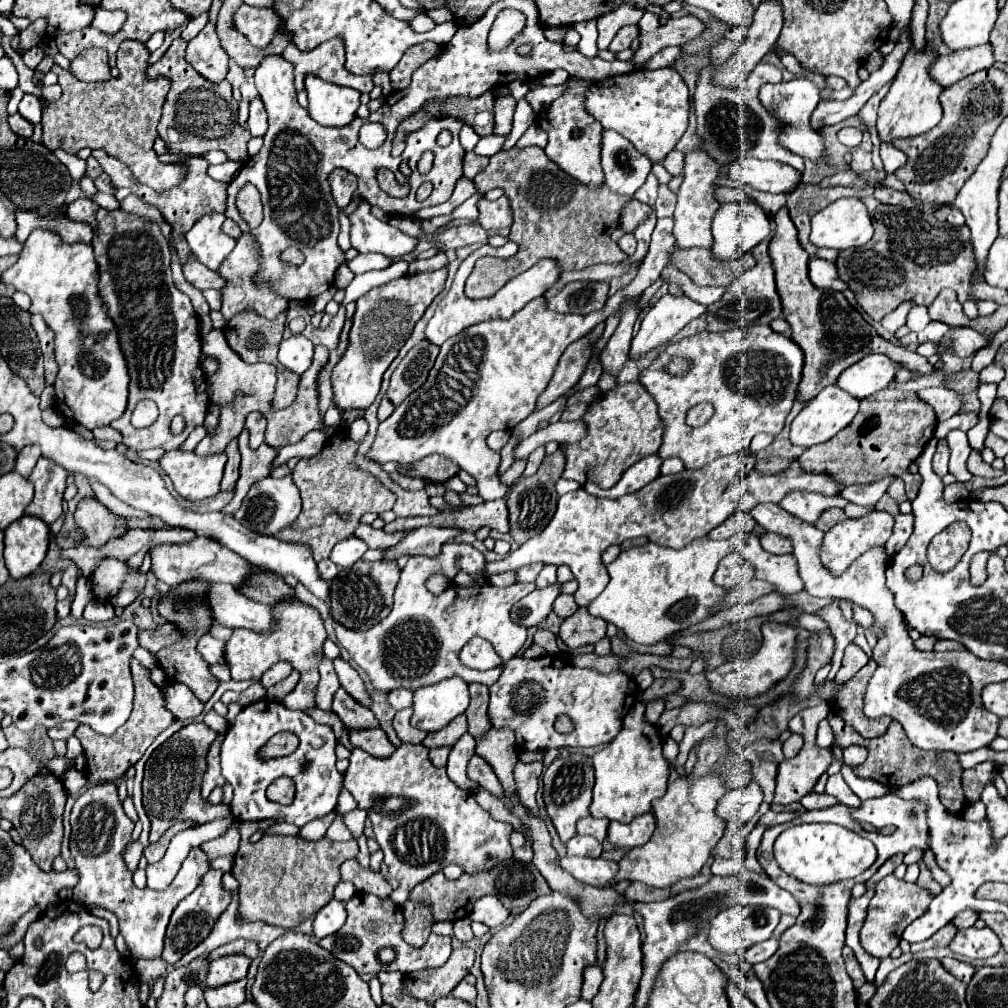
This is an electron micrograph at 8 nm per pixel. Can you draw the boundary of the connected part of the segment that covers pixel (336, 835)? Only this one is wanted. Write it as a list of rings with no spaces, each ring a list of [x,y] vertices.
[[[337,816],[337,818],[333,820],[333,824],[329,826],[329,830],[327,830],[327,838],[331,838],[331,840],[351,840],[353,836],[351,836],[351,832],[347,830],[347,826],[343,824],[341,816]]]

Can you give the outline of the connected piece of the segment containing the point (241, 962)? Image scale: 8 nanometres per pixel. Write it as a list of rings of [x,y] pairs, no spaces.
[[[231,954],[231,956],[217,958],[209,966],[209,974],[207,974],[205,986],[215,988],[215,986],[229,984],[229,982],[237,982],[237,980],[247,976],[249,964],[251,964],[251,958],[247,958],[243,954]]]

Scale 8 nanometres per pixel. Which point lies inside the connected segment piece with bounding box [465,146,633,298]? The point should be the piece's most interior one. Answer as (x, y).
(555, 216)

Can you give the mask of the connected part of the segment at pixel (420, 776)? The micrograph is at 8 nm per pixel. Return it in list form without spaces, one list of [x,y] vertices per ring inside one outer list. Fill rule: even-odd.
[[[401,744],[389,758],[375,758],[361,748],[353,748],[349,768],[345,772],[345,788],[355,796],[357,804],[365,808],[373,824],[375,840],[385,854],[383,862],[389,866],[391,876],[399,882],[399,888],[391,894],[391,900],[397,906],[409,898],[409,892],[417,882],[423,882],[433,872],[443,870],[447,864],[459,864],[471,874],[489,870],[495,862],[513,856],[509,844],[509,834],[513,830],[511,824],[495,822],[491,814],[477,804],[473,792],[461,790],[453,780],[449,780],[445,768],[431,766],[427,752],[429,750],[421,744]]]

